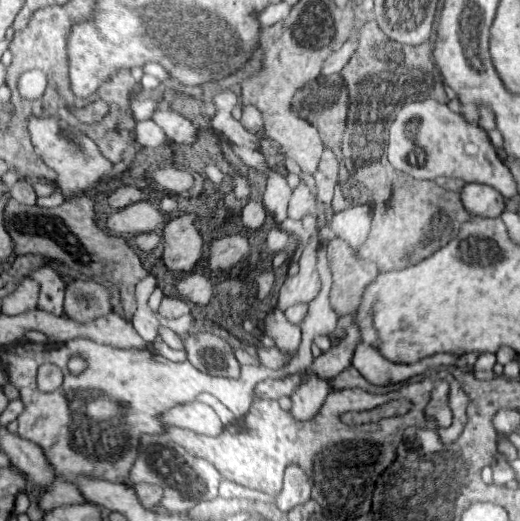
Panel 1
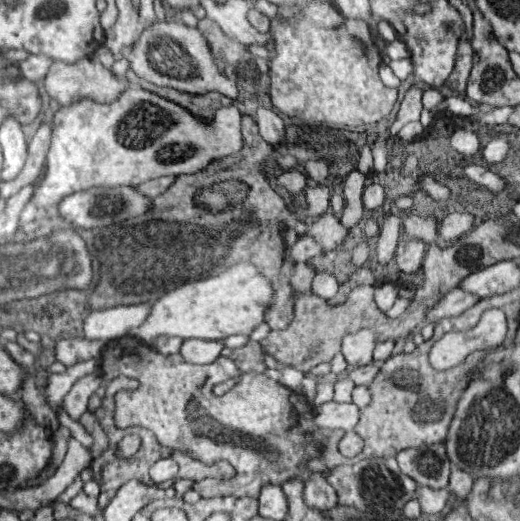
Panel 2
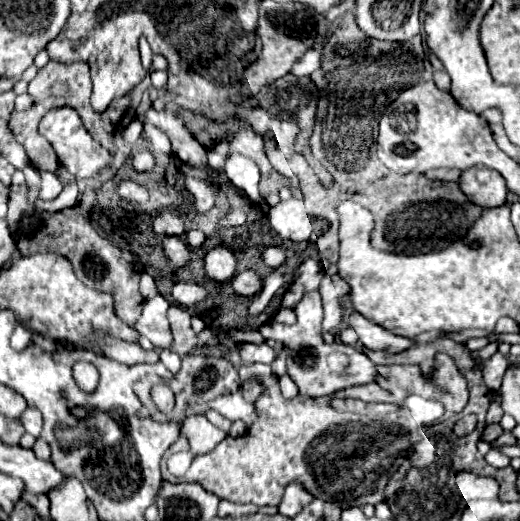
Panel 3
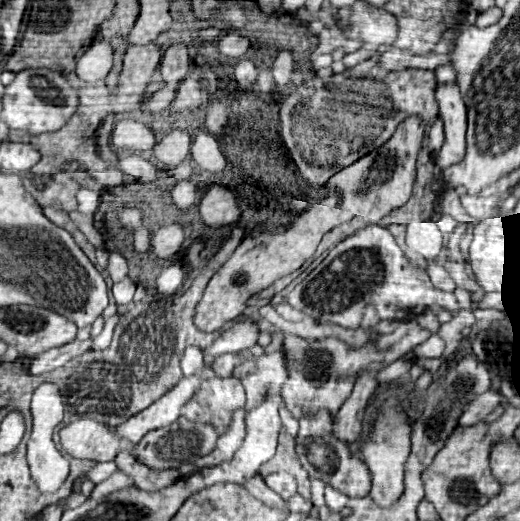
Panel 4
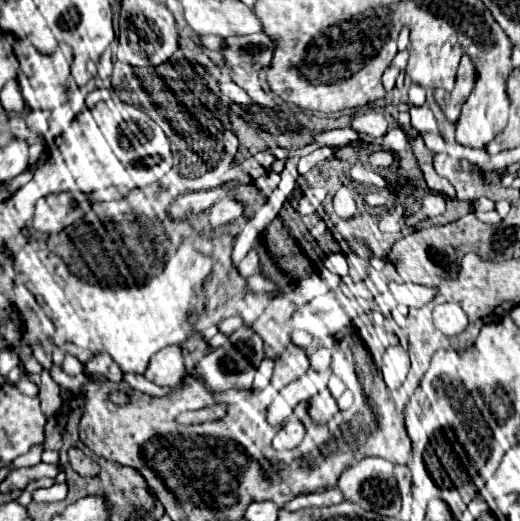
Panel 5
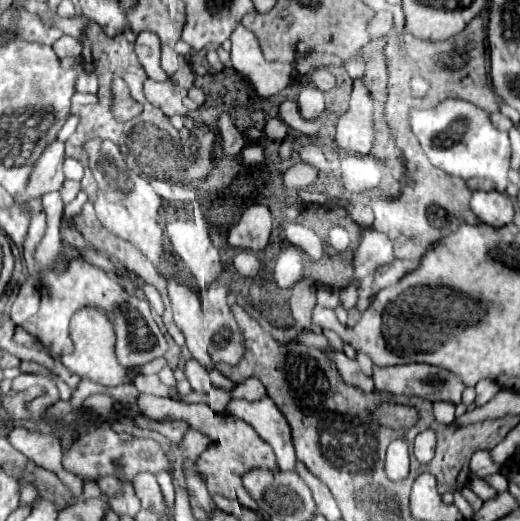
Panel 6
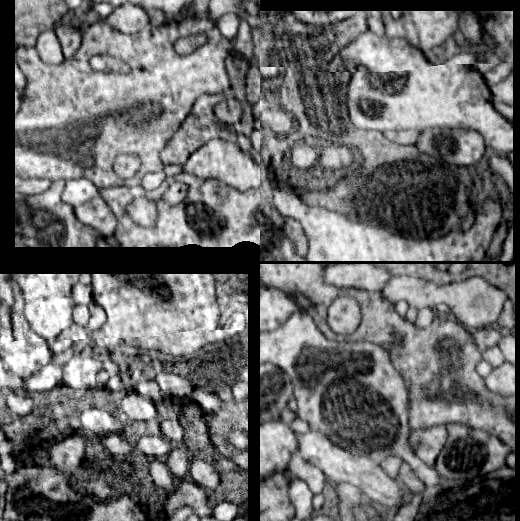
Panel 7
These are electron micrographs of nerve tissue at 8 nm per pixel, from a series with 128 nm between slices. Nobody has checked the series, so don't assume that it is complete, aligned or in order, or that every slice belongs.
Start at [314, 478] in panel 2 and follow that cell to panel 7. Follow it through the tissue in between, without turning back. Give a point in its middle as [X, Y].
[25, 187]

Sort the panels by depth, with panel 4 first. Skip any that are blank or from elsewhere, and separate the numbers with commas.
4, 6, 1, 3, 5, 7, 2

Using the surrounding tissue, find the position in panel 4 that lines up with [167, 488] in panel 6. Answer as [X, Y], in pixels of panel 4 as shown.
[283, 441]

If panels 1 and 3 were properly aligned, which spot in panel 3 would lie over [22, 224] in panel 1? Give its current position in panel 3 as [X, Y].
[35, 220]

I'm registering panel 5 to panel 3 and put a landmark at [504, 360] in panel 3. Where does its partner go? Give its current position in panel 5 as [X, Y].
[43, 390]

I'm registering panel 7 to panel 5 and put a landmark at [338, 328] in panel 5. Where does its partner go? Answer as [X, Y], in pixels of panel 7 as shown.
[480, 312]

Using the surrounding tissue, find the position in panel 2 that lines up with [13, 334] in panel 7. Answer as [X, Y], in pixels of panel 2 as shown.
[467, 81]

